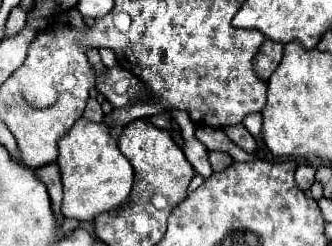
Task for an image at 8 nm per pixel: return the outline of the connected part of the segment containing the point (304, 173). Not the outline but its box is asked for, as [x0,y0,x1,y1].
[296,163,316,191]

